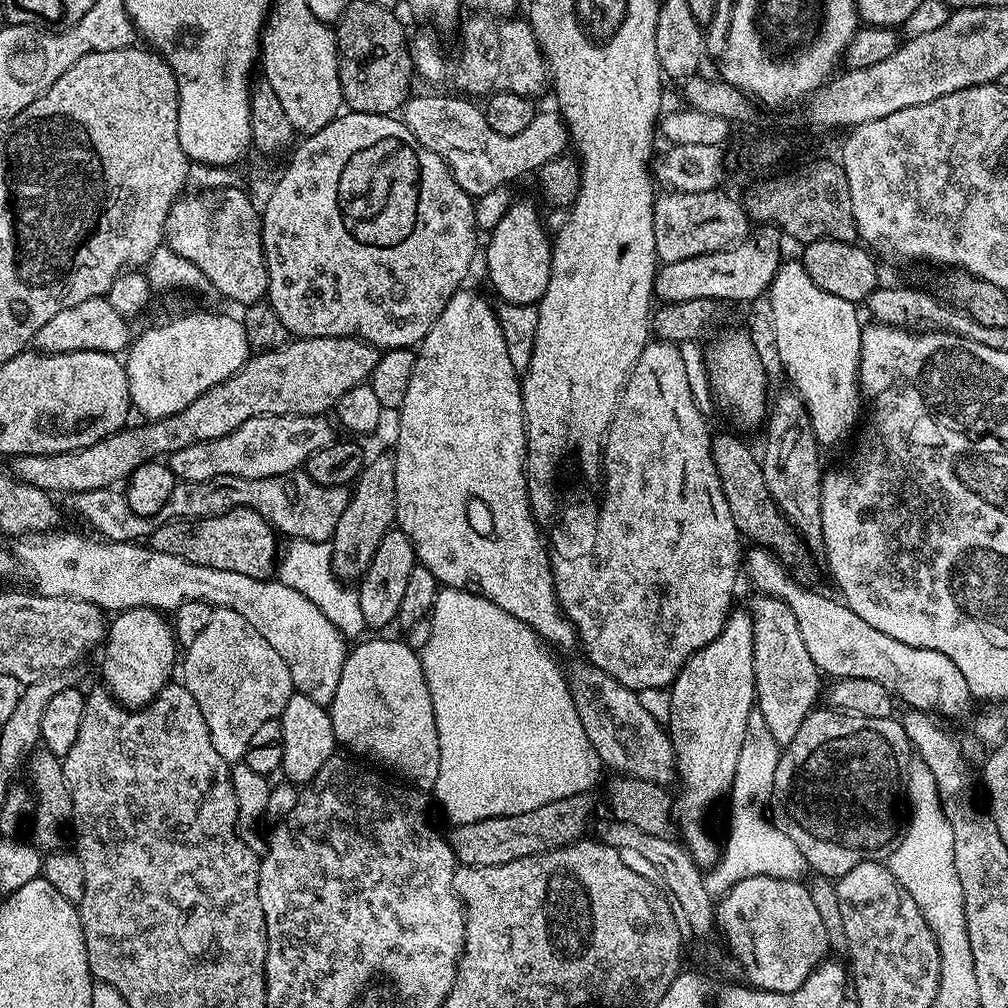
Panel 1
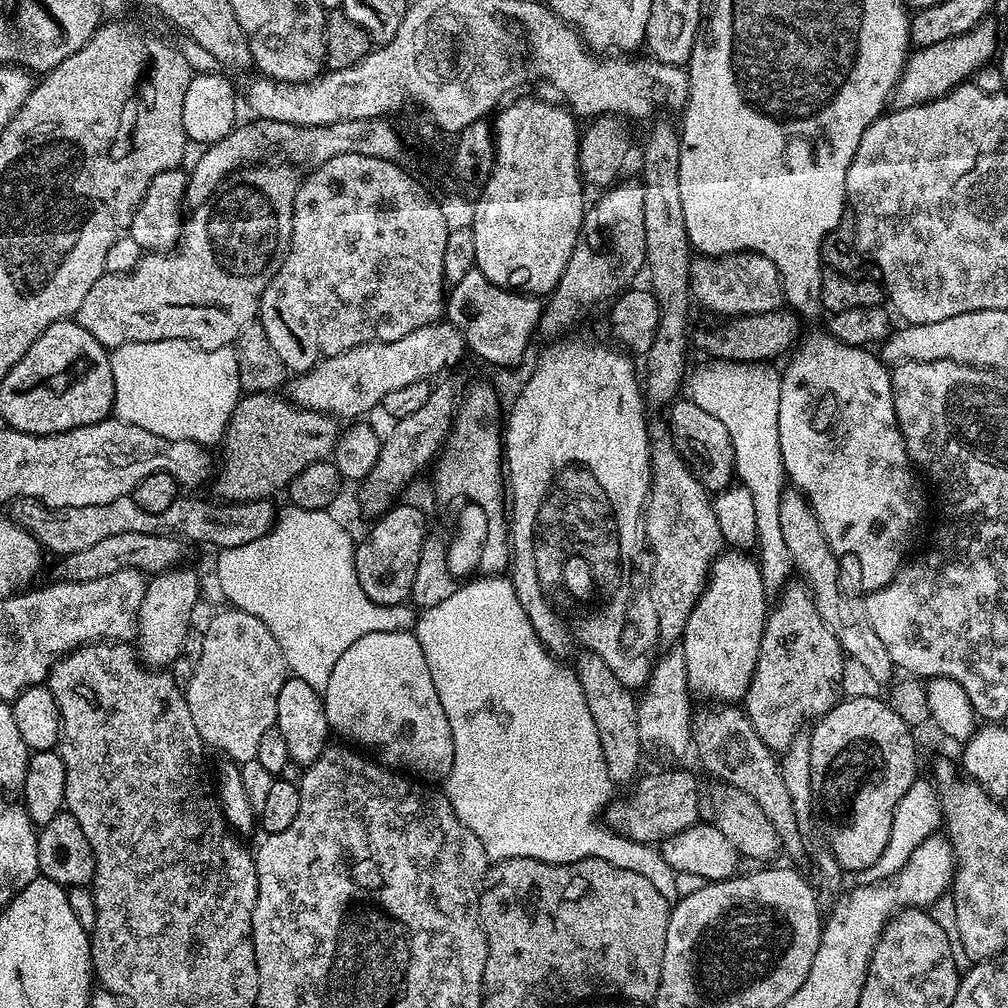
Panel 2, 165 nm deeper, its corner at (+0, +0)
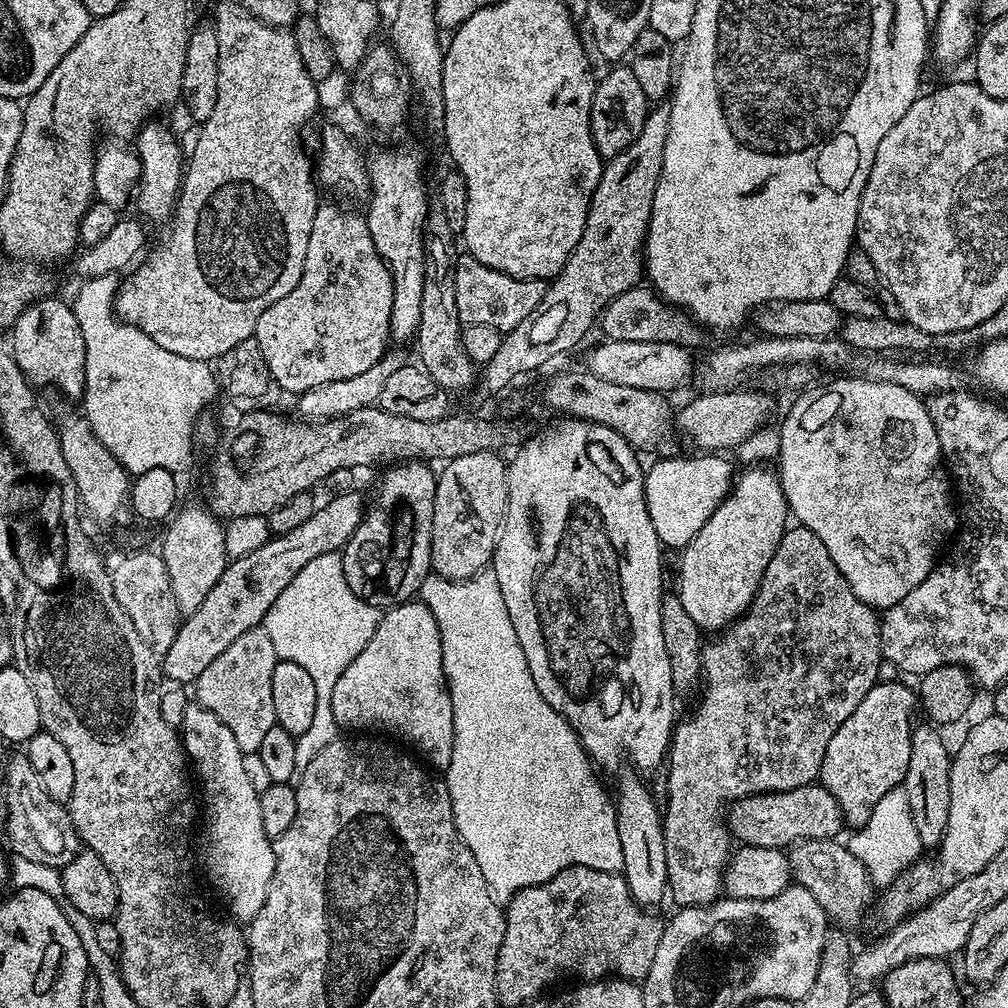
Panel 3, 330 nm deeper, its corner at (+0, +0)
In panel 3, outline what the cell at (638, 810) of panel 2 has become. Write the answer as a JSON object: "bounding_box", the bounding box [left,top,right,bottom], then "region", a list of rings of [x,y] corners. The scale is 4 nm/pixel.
{"bounding_box":[726,782,845,849],"region":[[[817,782],[798,786],[794,790],[764,792],[735,801],[728,810],[726,824],[733,837],[747,847],[783,849],[804,840],[833,839],[839,837],[840,828],[845,827],[834,794]]]}

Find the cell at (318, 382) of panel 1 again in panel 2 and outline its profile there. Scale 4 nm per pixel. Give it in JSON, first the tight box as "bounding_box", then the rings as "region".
{"bounding_box":[287,322,466,418],"region":[[[447,322],[427,324],[406,338],[376,340],[373,344],[359,344],[345,352],[321,358],[309,370],[293,375],[287,381],[287,399],[298,408],[326,412],[337,418],[364,418],[371,408],[379,409],[386,394],[418,380],[431,381],[444,367],[452,368],[466,356],[462,334]]]}

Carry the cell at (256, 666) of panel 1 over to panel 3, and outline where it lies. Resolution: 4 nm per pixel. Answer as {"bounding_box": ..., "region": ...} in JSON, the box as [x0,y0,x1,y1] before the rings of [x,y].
{"bounding_box":[194,627,277,753],"region":[[[263,627],[252,628],[246,634],[242,634],[242,638],[234,638],[234,642],[230,642],[230,646],[226,646],[226,650],[222,650],[222,654],[218,654],[218,658],[214,658],[214,662],[210,662],[210,666],[206,666],[206,670],[202,670],[202,674],[194,682],[195,703],[201,704],[219,720],[226,722],[226,726],[230,726],[230,734],[234,734],[234,742],[238,742],[238,746],[244,753],[259,752],[264,735],[269,732],[270,726],[277,723],[274,718],[276,699],[272,689],[277,659],[274,645],[270,642],[270,634],[266,634]]]}

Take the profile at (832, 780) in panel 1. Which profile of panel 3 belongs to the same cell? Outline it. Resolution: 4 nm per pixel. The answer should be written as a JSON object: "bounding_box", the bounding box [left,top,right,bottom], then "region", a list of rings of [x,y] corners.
{"bounding_box":[819,682,918,829],"region":[[[878,682],[862,698],[858,710],[838,726],[822,758],[819,783],[834,794],[844,823],[849,829],[861,828],[874,814],[874,806],[886,793],[901,787],[906,766],[910,766],[910,738],[914,727],[912,711],[917,711],[918,696],[904,684]]]}

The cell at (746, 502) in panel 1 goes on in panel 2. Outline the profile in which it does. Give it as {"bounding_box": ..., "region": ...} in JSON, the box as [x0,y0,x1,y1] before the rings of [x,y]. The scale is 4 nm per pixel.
{"bounding_box":[668,398,735,494],"region":[[[676,398],[671,401],[672,409],[668,412],[668,432],[676,452],[684,463],[691,468],[692,473],[699,478],[700,483],[715,494],[729,487],[734,480],[733,464],[735,454],[732,452],[732,444],[729,431],[726,430],[717,418],[702,410],[690,398]]]}

